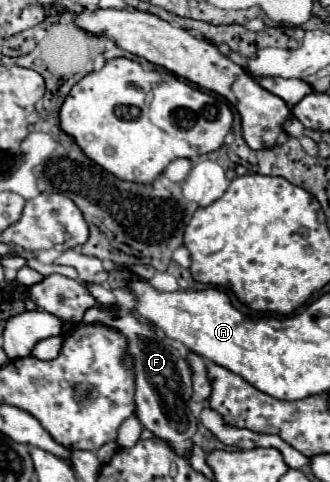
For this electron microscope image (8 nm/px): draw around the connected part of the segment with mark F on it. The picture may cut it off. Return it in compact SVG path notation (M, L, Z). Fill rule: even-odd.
M91 306L85 316L85 324L103 324L127 338L127 356L133 360L133 374L135 374L135 416L141 424L151 430L157 438L169 442L177 454L189 456L191 454L191 438L197 432L197 420L187 408L191 398L191 368L187 360L181 356L177 348L173 348L169 338L161 338L149 322L139 322L133 316L133 310L121 306Z

